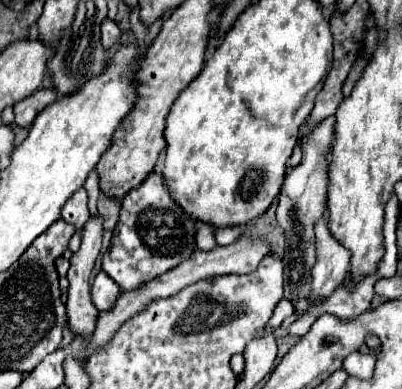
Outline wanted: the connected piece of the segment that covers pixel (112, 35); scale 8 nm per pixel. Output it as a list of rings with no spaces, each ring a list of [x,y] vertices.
[[[106,18],[106,20],[102,22],[102,26],[100,26],[100,32],[102,32],[100,42],[102,42],[102,46],[104,46],[106,50],[110,50],[114,44],[120,42],[120,28],[116,26],[114,20],[108,20],[108,18]]]

